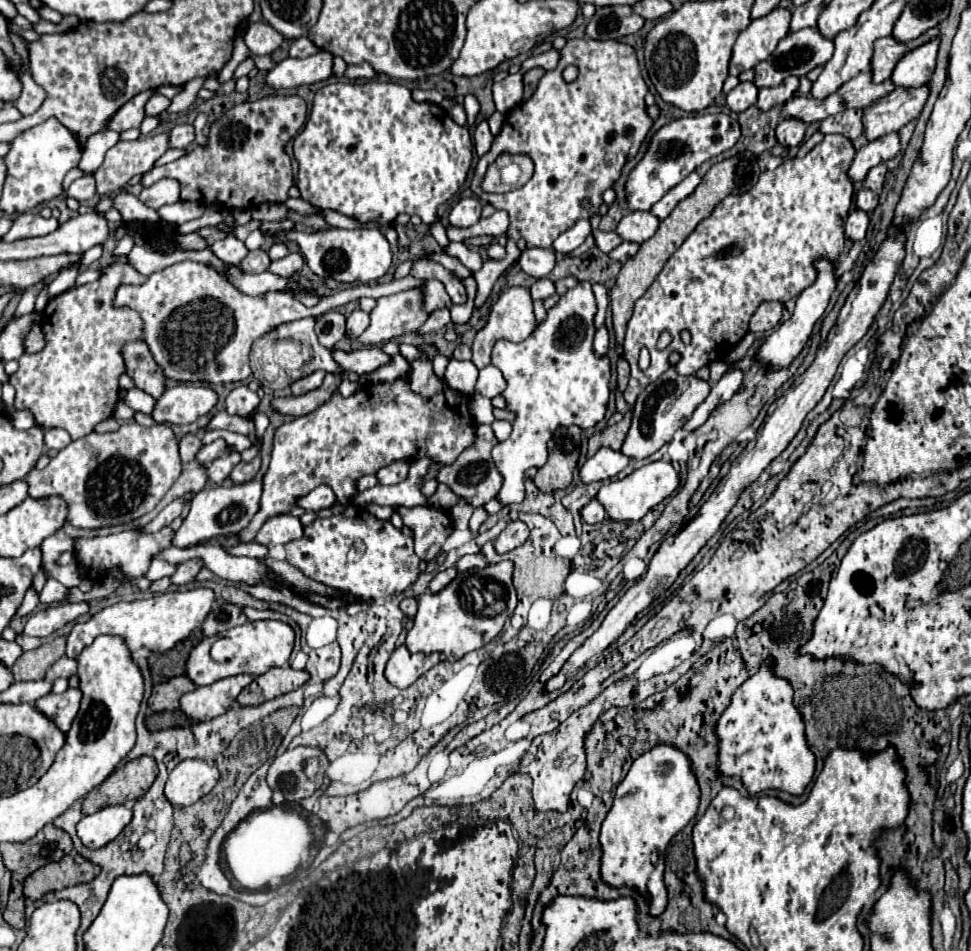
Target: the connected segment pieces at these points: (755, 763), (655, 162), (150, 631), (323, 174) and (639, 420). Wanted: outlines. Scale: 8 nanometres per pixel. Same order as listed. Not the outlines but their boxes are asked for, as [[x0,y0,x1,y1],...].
[[717,659,815,795],[627,113,739,211],[65,589,215,659],[293,81,473,249],[621,369,711,459]]

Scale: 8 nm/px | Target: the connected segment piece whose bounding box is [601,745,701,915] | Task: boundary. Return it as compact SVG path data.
M655 745L637 757L627 777L617 785L615 801L601 827L601 877L613 887L635 887L647 893L651 913L659 915L667 905L663 885L665 849L675 833L679 833L697 813L699 785L689 765L689 755L673 745Z

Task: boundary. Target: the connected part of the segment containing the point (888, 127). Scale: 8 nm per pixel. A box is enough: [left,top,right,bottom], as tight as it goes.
[863,85,929,141]

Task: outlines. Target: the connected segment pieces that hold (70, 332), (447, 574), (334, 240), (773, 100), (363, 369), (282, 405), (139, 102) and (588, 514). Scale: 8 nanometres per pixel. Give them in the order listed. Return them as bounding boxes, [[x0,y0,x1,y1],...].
[[9,263,145,439],[429,567,457,593],[286,227,391,283],[757,75,799,111],[333,347,391,375],[273,369,345,417],[105,91,153,133],[581,499,605,525]]

